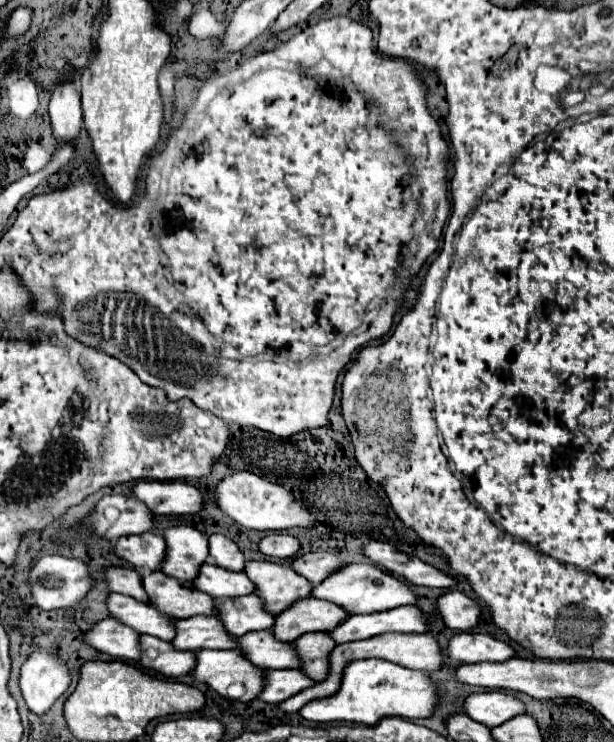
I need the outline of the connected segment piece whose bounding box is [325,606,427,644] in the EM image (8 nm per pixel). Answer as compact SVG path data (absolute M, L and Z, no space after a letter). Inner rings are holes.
M397 606L383 612L347 616L341 624L337 624L333 630L327 630L325 634L333 638L337 644L341 644L341 642L379 636L385 632L421 634L427 632L427 620L421 616L417 606Z

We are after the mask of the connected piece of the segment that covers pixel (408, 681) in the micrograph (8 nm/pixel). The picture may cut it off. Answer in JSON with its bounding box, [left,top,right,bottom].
[299,660,437,726]

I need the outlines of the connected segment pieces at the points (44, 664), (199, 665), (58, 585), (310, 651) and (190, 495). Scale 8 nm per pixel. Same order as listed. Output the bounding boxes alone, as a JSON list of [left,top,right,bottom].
[[19,650,69,716],[189,650,263,702],[29,556,93,610],[291,632,335,682],[131,480,203,516]]

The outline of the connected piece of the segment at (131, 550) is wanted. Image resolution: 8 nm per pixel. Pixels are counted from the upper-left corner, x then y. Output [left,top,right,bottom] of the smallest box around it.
[115,532,165,568]

